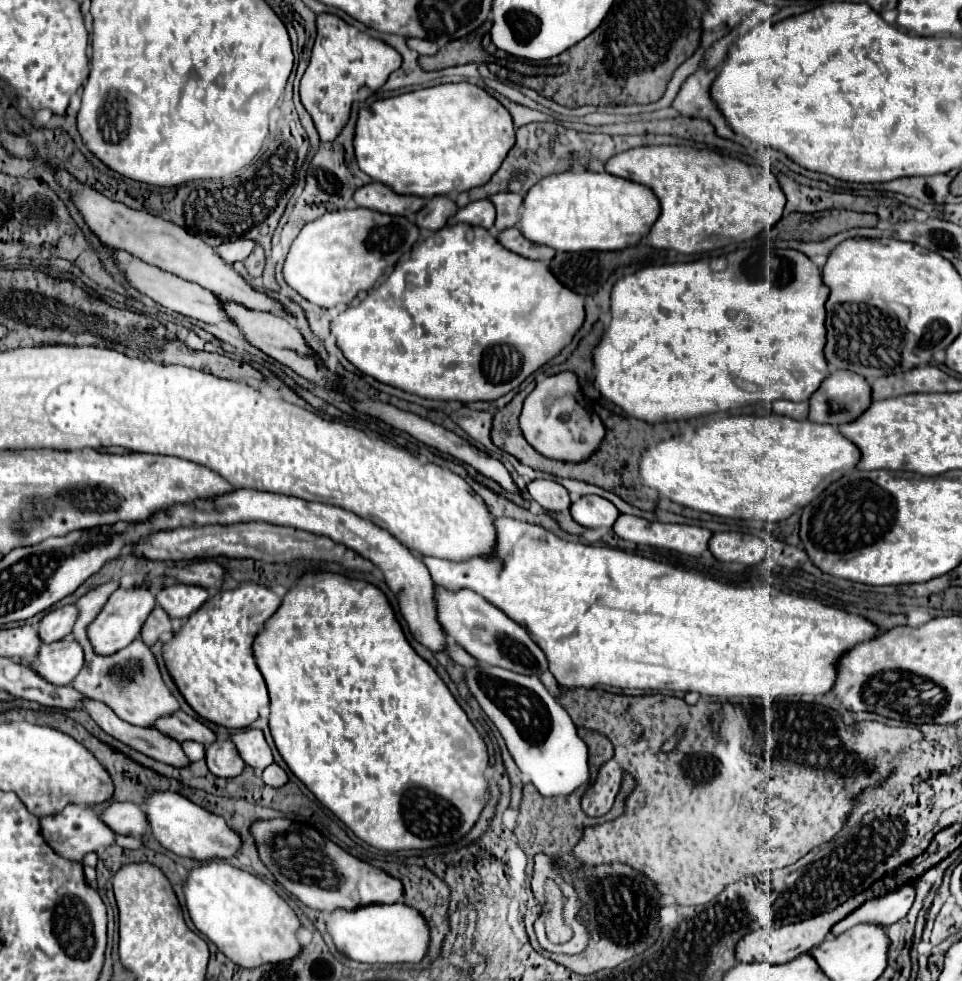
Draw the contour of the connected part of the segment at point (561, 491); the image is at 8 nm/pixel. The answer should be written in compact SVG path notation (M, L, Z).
M533 480L527 484L531 500L551 512L567 512L571 506L569 492L555 480Z

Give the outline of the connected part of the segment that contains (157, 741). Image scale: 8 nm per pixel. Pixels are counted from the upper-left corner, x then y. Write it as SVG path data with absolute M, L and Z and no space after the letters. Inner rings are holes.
M85 700L85 710L99 724L101 730L117 738L119 742L131 746L133 750L175 768L185 768L191 764L185 752L181 750L181 744L171 740L169 736L153 728L135 728L133 724L125 724L119 716L113 716L111 708L105 708L105 704L101 702Z

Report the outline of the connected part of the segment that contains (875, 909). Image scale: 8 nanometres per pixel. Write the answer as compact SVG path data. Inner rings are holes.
M909 882L895 892L889 892L881 898L873 898L873 900L865 902L861 908L853 910L849 916L839 920L831 928L831 934L839 936L839 932L845 932L851 926L865 924L865 922L887 928L887 926L895 924L897 920L901 920L903 916L907 916L909 908L913 904L913 898L915 898L915 890L913 890L913 882Z

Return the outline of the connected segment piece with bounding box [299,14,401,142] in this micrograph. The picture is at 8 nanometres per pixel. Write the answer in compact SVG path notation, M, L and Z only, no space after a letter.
M319 14L317 38L309 66L301 78L299 94L305 110L313 118L321 142L335 140L349 120L353 102L367 100L397 68L401 68L401 54L397 54L393 46L359 32L335 14Z

